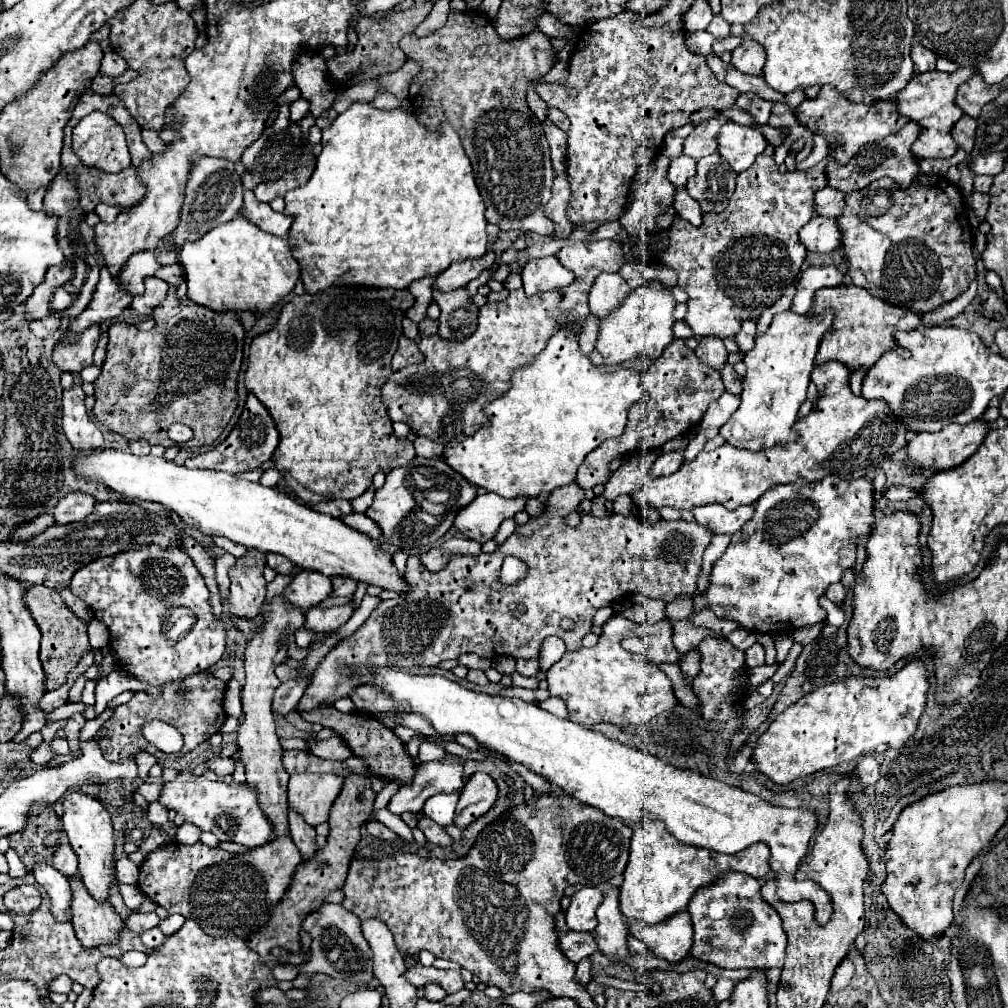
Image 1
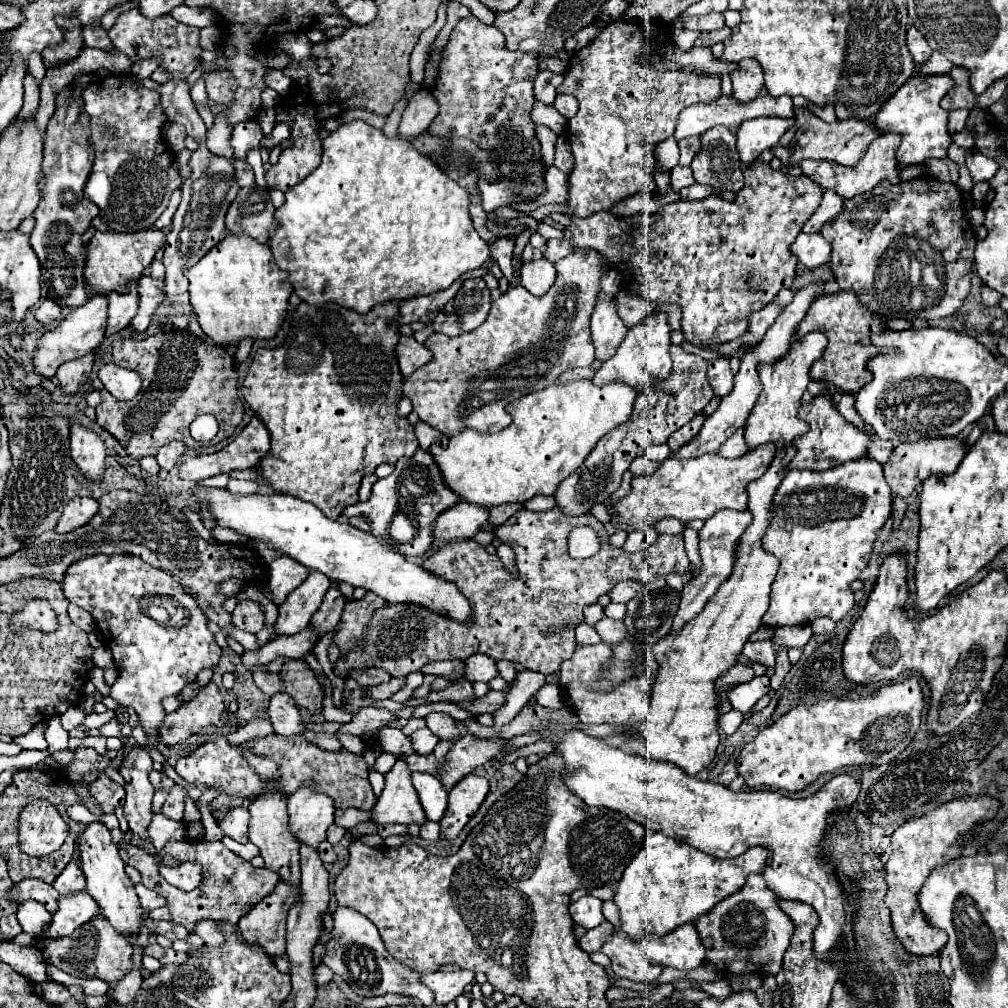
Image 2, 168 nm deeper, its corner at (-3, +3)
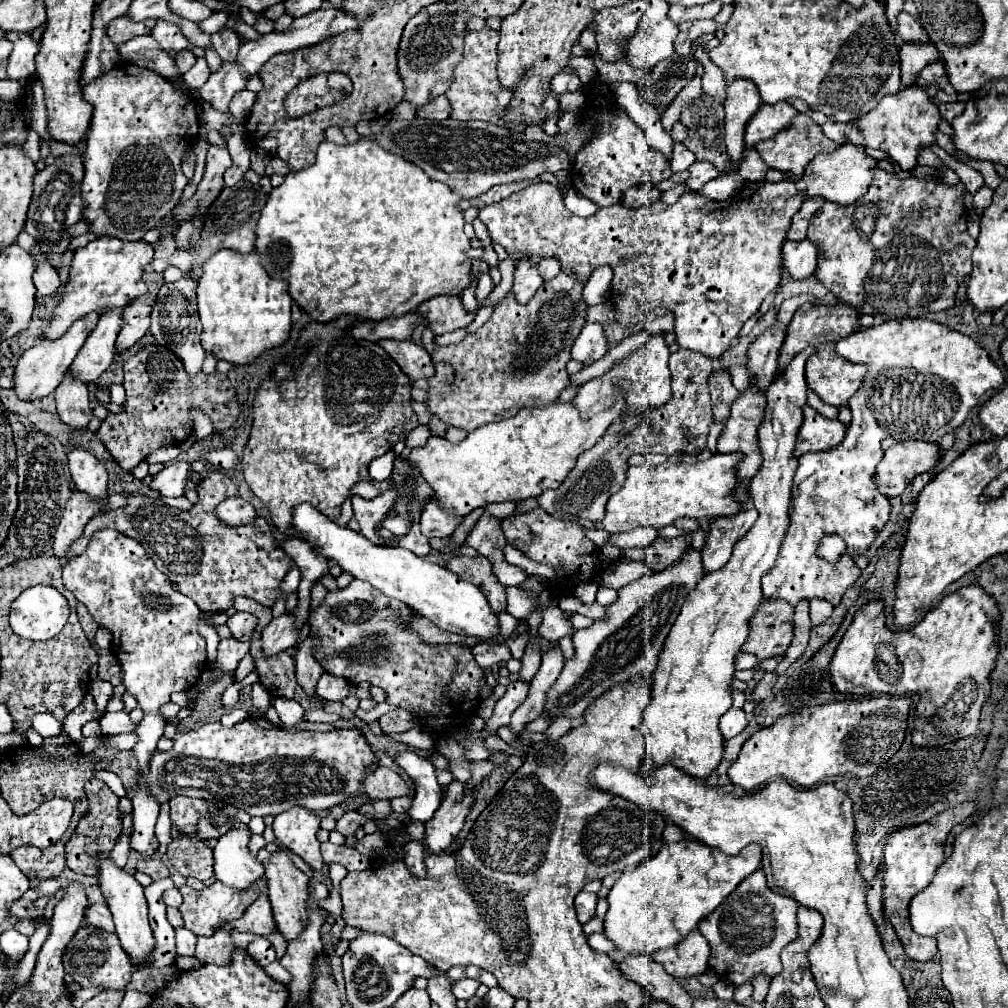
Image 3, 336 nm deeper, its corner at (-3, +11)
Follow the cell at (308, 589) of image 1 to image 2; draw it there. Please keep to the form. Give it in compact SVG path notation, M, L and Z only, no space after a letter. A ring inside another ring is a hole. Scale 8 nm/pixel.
M312 571L302 585L298 585L286 601L278 607L278 621L276 633L278 635L294 635L302 631L312 615L318 611L326 591L330 587L330 579L324 573Z

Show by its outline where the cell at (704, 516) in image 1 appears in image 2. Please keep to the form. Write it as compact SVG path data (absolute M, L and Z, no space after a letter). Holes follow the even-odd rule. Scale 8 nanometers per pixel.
M720 509L720 513L714 513L704 523L704 527L698 533L698 537L700 537L698 551L702 557L702 569L700 569L698 577L682 589L680 605L678 605L678 611L676 611L672 629L670 629L672 633L680 631L687 622L694 619L702 611L708 599L716 593L718 585L722 585L726 581L726 577L732 573L732 567L734 567L734 551L732 549L750 523L752 523L750 511L732 511L732 509Z

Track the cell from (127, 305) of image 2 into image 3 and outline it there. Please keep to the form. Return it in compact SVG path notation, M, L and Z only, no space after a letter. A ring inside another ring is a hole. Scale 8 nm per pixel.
M110 309L100 315L96 329L88 335L84 347L72 361L68 373L78 381L94 383L114 361L114 343L122 325L122 309Z

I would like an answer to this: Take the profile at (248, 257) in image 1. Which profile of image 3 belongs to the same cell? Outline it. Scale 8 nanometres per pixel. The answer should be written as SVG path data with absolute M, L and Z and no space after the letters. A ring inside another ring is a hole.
M222 249L214 253L204 263L204 275L198 279L198 317L202 321L202 347L212 353L216 359L224 359L234 365L252 365L260 355L268 349L280 347L288 341L292 321L290 321L290 307L292 297L288 295L288 283L272 279L264 267L260 265L260 255L252 253L236 253L230 249Z

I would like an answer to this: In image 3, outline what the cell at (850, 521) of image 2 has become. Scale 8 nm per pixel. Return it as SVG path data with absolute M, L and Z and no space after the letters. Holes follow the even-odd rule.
M930 319L886 321L878 327L872 325L868 329L860 329L836 343L836 355L852 363L864 363L868 367L868 373L864 375L860 389L848 401L848 407L852 411L852 423L838 449L828 449L824 453L808 453L798 459L798 471L794 475L792 487L790 527L780 545L776 565L762 577L764 597L784 599L790 605L814 597L838 605L846 589L850 589L854 581L860 577L860 569L852 561L852 553L866 553L890 515L890 503L874 483L876 465L884 456L881 448L882 439L894 437L898 443L908 439L938 443L946 433L952 433L964 423L970 409L978 405L978 399L986 391L1000 389L1004 385L1002 371L990 361L988 353L978 343ZM828 533L838 533L846 541L848 551L838 563L826 563L816 555L816 547L822 535Z

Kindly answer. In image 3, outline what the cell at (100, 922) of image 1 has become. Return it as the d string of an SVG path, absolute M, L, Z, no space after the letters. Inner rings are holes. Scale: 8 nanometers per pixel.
M80 927L64 951L64 969L82 989L94 985L102 991L108 989L124 991L132 975L132 961L126 955L126 951L120 947L116 935L98 931L94 927Z

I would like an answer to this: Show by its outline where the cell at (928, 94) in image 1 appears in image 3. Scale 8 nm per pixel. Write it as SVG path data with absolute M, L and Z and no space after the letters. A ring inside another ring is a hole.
M936 85L904 87L904 89L900 89L900 93L896 93L892 97L884 97L884 101L880 101L880 105L876 105L876 109L872 109L870 113L866 113L862 119L858 119L854 123L826 121L820 127L826 137L830 137L832 141L836 141L840 145L852 143L852 145L860 145L860 147L882 149L890 155L892 161L896 161L896 165L902 171L910 171L916 165L918 151L924 147L930 147L930 143L934 143L934 131L938 129L938 121L940 121L940 113L934 103L934 95L936 95Z

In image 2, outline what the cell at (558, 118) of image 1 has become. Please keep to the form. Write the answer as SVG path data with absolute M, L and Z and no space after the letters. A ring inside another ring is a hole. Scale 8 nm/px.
M556 95L556 103L554 103L556 111L560 115L564 115L566 119L572 119L578 111L578 101L572 95Z

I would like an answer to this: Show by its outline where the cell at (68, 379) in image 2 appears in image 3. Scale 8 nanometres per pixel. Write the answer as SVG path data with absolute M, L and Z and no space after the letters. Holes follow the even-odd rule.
M66 375L60 387L54 391L54 397L62 423L76 431L88 427L92 419L92 409L88 401L88 387L84 383L74 381L70 375Z

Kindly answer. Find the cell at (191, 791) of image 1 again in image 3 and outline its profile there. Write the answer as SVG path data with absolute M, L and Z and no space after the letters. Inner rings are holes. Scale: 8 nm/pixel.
M238 825L218 839L214 847L214 873L216 879L234 889L250 889L264 877L264 865L260 865L248 851L250 831L246 825Z

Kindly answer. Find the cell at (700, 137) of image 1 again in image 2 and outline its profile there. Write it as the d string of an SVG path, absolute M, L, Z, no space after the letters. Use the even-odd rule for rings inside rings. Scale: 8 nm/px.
M694 135L694 137L686 137L682 141L678 141L678 147L680 147L680 165L690 165L692 159L696 157L696 153L700 153L700 135Z

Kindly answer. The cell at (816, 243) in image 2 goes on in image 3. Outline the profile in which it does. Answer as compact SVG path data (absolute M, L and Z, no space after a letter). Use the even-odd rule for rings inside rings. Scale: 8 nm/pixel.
M786 241L782 247L782 259L784 259L784 271L794 279L806 279L816 269L818 251L810 241Z

